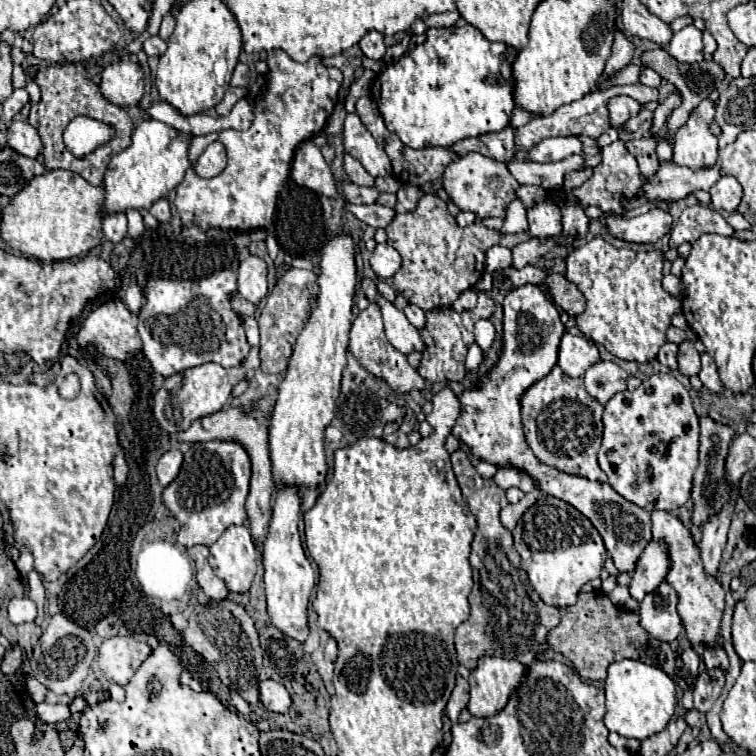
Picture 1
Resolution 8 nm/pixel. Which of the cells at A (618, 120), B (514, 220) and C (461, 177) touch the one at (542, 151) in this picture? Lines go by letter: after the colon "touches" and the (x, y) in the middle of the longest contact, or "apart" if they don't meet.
A: apart
B: apart
C: apart

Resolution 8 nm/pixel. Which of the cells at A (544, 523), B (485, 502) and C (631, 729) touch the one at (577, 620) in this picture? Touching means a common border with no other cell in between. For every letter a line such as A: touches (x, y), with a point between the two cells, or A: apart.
A: touches (574, 602)
B: touches (553, 627)
C: touches (638, 661)

